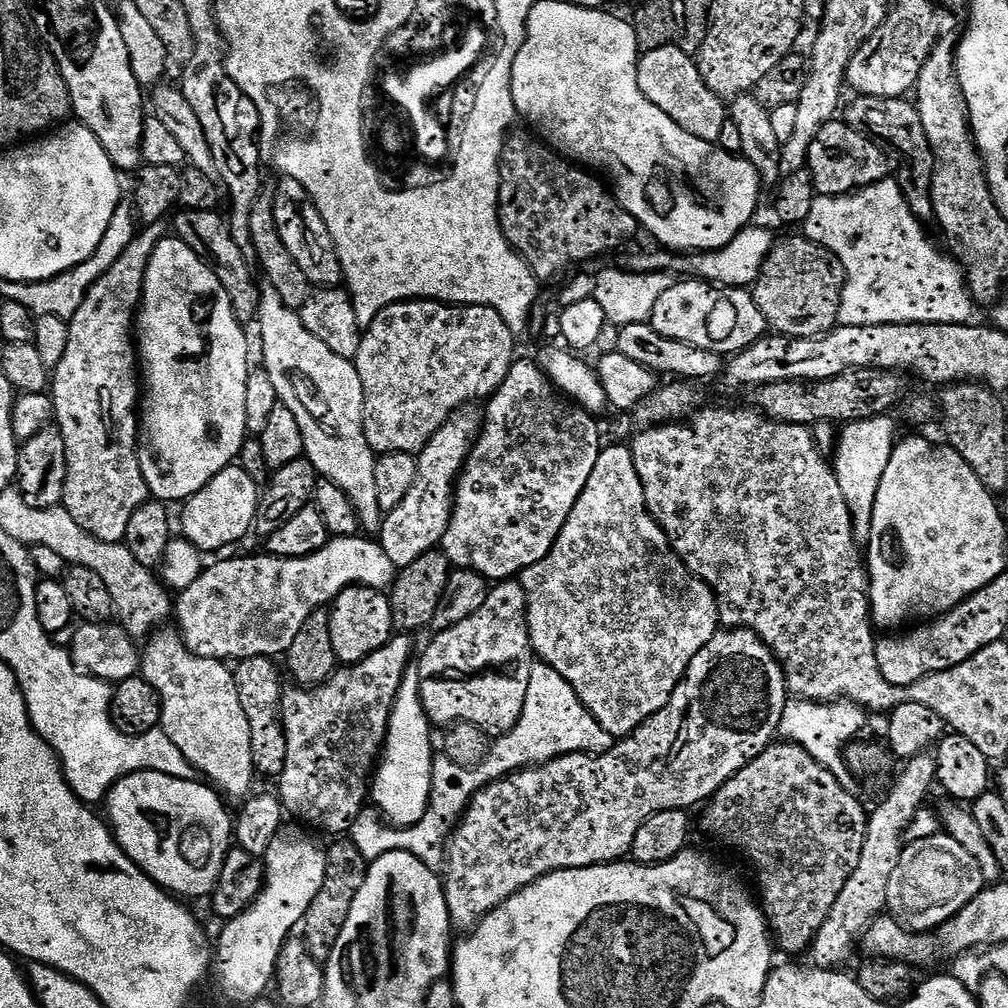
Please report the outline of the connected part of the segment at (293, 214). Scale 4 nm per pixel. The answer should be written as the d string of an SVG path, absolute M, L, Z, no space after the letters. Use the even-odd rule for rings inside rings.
M287 178L279 181L280 189L274 192L274 222L278 226L278 234L282 234L282 243L290 250L290 258L298 262L302 274L306 274L308 283L316 288L335 288L343 281L344 271L334 246L334 238L330 238L330 230L326 230L326 222L316 209L313 200L308 199L308 192L297 180Z

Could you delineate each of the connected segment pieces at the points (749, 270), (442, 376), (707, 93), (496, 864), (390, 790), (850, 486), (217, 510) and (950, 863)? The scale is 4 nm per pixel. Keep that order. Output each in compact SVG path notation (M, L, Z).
M752 226L743 228L726 247L720 248L717 252L706 252L700 255L673 254L668 250L656 250L660 252L644 252L641 256L630 257L627 267L633 273L667 273L669 270L673 273L684 272L680 274L699 278L711 285L747 289L749 286L755 285L757 278L760 277L760 271L768 263L774 247L774 239L772 240L771 234L764 228L755 228Z
M404 300L400 304L391 304L374 318L374 322L368 328L363 329L358 346L358 354L354 361L358 370L358 378L362 378L362 390L364 391L364 433L366 442L370 442L372 451L377 454L385 452L410 452L418 454L434 438L434 434L444 423L454 415L459 408L471 405L473 402L487 401L500 389L502 382L506 382L506 374L510 374L513 364L518 359L516 353L517 333L502 322L502 314L490 306L478 306L470 304L457 306L455 304L441 304L439 300Z
M662 46L658 50L650 50L639 57L638 86L662 114L670 114L686 134L694 134L694 138L702 138L706 142L716 144L722 134L722 126L729 123L730 112L725 101L721 100L706 86L700 68L695 59L687 56L678 46Z
M746 628L720 630L717 631L713 640L706 642L706 646L702 646L702 650L698 650L698 654L686 670L684 679L674 690L668 705L657 716L651 716L643 726L635 728L631 736L617 739L609 752L604 752L601 756L593 756L586 752L572 752L568 756L559 756L558 759L552 760L548 764L521 768L518 772L509 772L501 780L487 784L468 803L468 809L464 812L460 823L456 825L456 831L452 833L450 843L446 848L446 867L442 872L442 883L453 929L471 930L475 928L495 908L502 906L502 902L506 902L511 896L518 894L526 886L530 886L546 874L557 872L563 868L589 868L595 864L623 861L631 853L632 843L638 830L651 816L658 815L662 811L692 810L695 804L703 805L716 795L716 791L727 780L734 779L751 760L758 759L765 748L777 739L783 708L787 706L789 699L790 693L784 677L784 669L781 668L776 655L766 647L764 641L755 632L750 632Z
M410 666L404 671L402 686L388 719L388 736L384 739L378 767L370 780L371 803L389 825L409 828L420 821L422 814L426 814L434 767L431 730L428 715L420 701L420 669Z
M877 418L845 425L839 433L832 460L842 498L850 509L854 540L861 548L869 544L870 532L873 530L874 501L898 438L895 426L884 422Z
M241 466L223 468L205 488L198 490L198 494L194 494L183 505L183 539L189 540L204 554L238 543L248 531L253 531L256 523L256 509L262 493L256 486L258 480Z
M941 834L934 838L922 838L922 842L905 844L902 854L898 858L898 866L890 878L890 890L888 891L887 911L896 914L900 911L901 917L912 916L911 927L916 930L928 930L933 926L939 926L957 916L966 905L986 887L982 878L982 870L974 858L954 838L947 834Z

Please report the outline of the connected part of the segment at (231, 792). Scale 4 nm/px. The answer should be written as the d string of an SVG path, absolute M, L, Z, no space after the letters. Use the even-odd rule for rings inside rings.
M171 631L154 633L152 641L145 648L143 645L140 657L140 672L144 680L150 682L150 686L154 686L154 690L160 695L159 731L164 732L166 738L170 738L170 742L178 746L178 750L182 750L186 762L190 762L192 769L210 782L211 787L219 790L225 797L233 796L236 802L243 801L253 791L252 776L254 777L256 767L250 758L250 722L246 722L242 701L238 698L233 669L223 660L211 660L194 654L184 645L179 631Z

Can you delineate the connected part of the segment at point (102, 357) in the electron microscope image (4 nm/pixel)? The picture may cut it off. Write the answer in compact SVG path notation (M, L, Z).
M152 222L137 231L136 237L130 242L130 246L126 246L126 250L122 250L122 258L118 258L118 262L114 262L114 266L110 266L110 270L106 270L106 274L102 274L102 278L98 278L98 282L94 282L94 286L88 288L82 306L78 306L78 310L72 315L72 319L68 321L70 342L66 342L66 354L62 354L62 362L58 362L58 366L50 376L54 424L55 427L59 428L60 437L66 446L66 466L68 467L62 506L70 514L70 518L74 518L74 522L78 522L78 526L82 526L82 530L94 534L94 538L98 538L102 542L110 542L111 544L119 544L123 541L126 526L130 526L130 518L134 518L134 510L138 510L144 504L149 503L150 500L146 478L142 478L142 466L140 465L138 451L138 405L142 400L142 384L138 379L138 348L134 343L134 321L138 316L140 300L144 296L144 283L146 282L146 272L150 266L150 258L157 246L166 238L166 232L164 232L162 225L163 223L160 222Z

